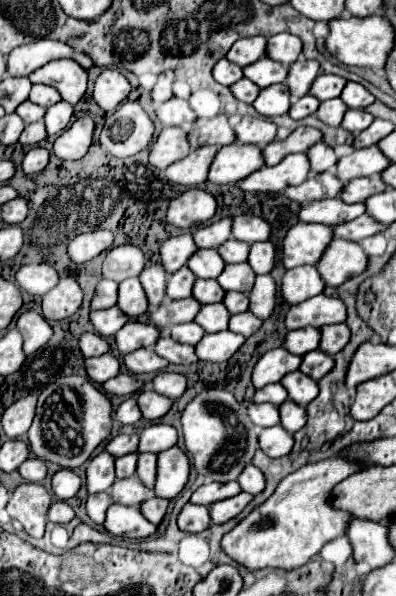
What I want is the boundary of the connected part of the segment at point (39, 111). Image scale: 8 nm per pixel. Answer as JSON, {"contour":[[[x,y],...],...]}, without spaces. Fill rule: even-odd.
{"contour":[[[23,102],[19,108],[17,108],[17,114],[21,116],[21,120],[25,122],[25,124],[31,124],[31,122],[37,122],[37,120],[41,120],[43,116],[45,116],[45,108],[43,106],[35,106],[33,102]]]}

